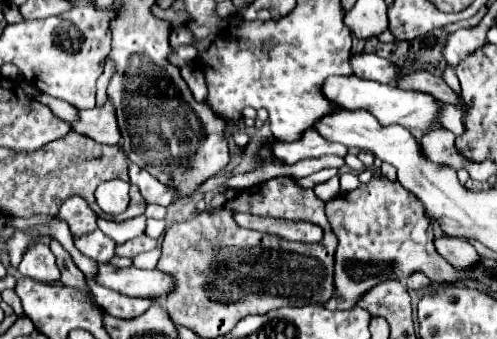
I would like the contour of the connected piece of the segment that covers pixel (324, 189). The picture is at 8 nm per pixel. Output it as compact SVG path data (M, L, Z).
M332 177L332 179L328 179L328 181L324 181L324 183L318 183L316 187L314 187L314 193L324 201L324 203L328 203L328 201L332 201L332 197L336 197L336 195L340 195L340 185L338 185L338 177Z

